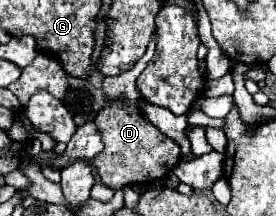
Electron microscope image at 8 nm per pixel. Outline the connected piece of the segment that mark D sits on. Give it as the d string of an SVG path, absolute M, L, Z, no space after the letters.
M153 35L153 41L149 43L145 55L133 65L133 69L117 75L117 77L103 79L103 93L109 103L101 107L101 111L95 115L93 121L101 133L105 147L101 153L97 153L97 157L93 157L91 165L97 173L97 177L105 185L109 185L113 191L117 191L125 185L161 179L169 171L173 171L175 165L179 163L179 145L171 137L163 135L139 109L139 105L145 103L145 99L141 97L141 93L135 85L135 79L151 61L154 53L155 35Z

